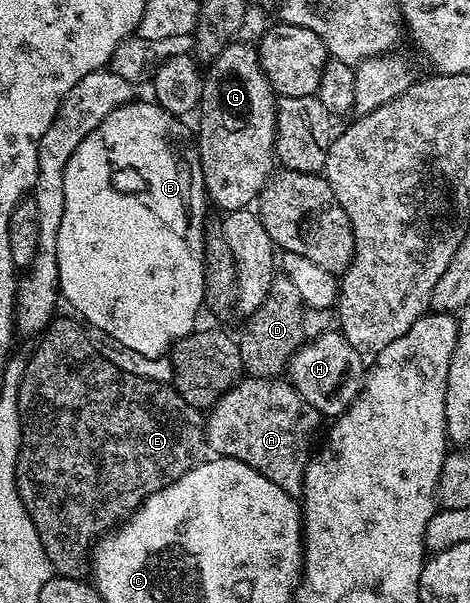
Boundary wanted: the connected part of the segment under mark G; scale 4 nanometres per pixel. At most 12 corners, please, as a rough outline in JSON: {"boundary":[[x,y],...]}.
{"boundary":[[257,47],[207,63],[204,193],[249,209],[276,166],[278,98]]}

